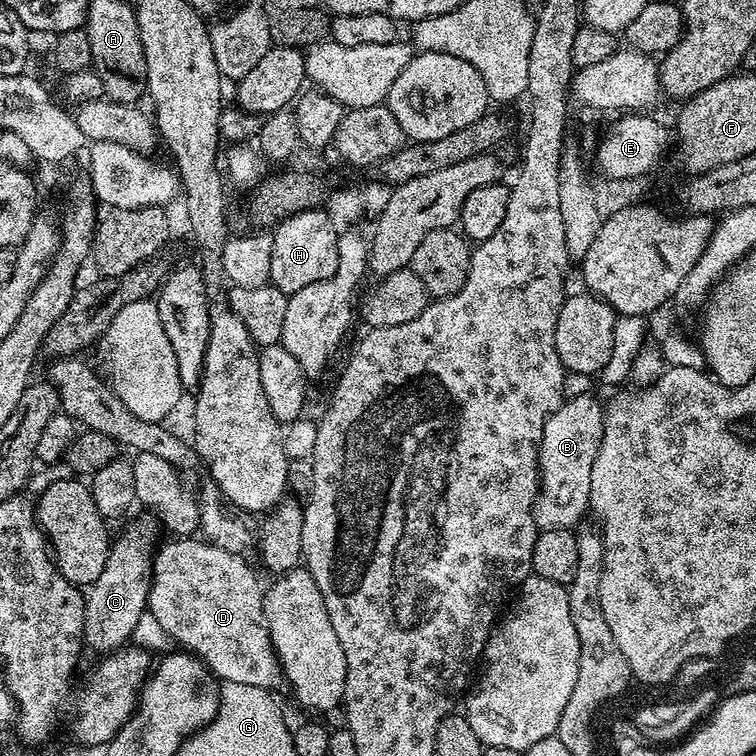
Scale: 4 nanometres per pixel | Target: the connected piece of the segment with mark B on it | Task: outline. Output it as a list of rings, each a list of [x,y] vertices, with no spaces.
[[[592,394],[567,397],[558,410],[550,414],[542,430],[540,490],[532,508],[537,529],[575,529],[584,512],[586,516],[589,511],[590,470],[594,470],[594,458],[598,458],[598,450],[602,446],[606,411],[605,405],[599,404],[594,397]]]

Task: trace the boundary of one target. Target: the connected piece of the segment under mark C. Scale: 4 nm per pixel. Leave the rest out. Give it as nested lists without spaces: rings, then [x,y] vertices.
[[[144,514],[120,537],[111,541],[106,566],[102,574],[84,592],[83,647],[92,652],[107,654],[125,647],[133,639],[142,614],[148,611],[148,595],[152,585],[152,557],[158,547],[156,535],[161,525],[151,515]]]

